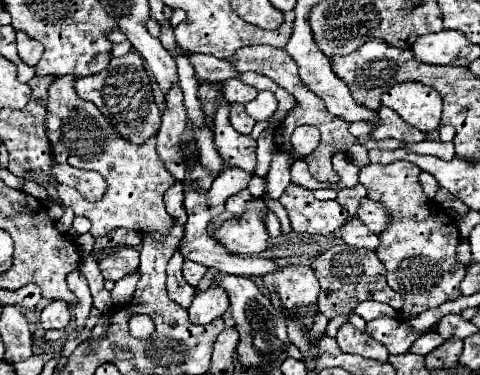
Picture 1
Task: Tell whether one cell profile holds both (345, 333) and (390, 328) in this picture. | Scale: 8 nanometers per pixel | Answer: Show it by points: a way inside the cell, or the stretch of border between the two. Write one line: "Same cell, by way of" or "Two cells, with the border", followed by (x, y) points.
Two cells, with the border (365, 332), (370, 337), (376, 339), (376, 341), (383, 343), (389, 353)

